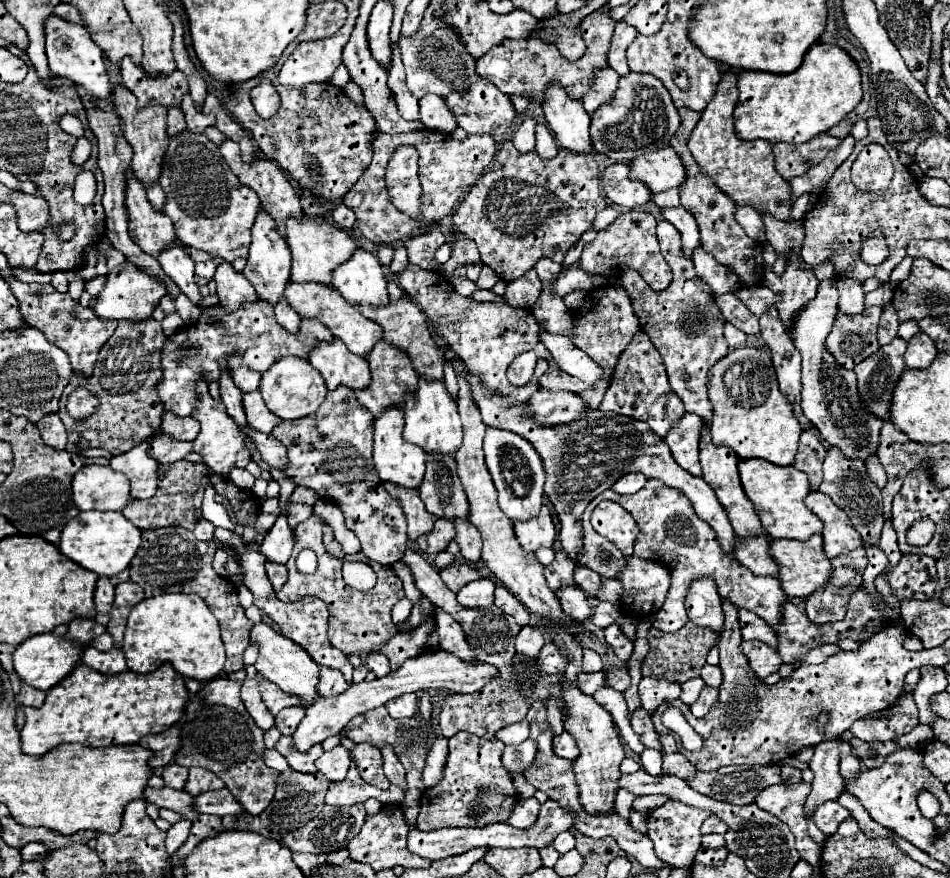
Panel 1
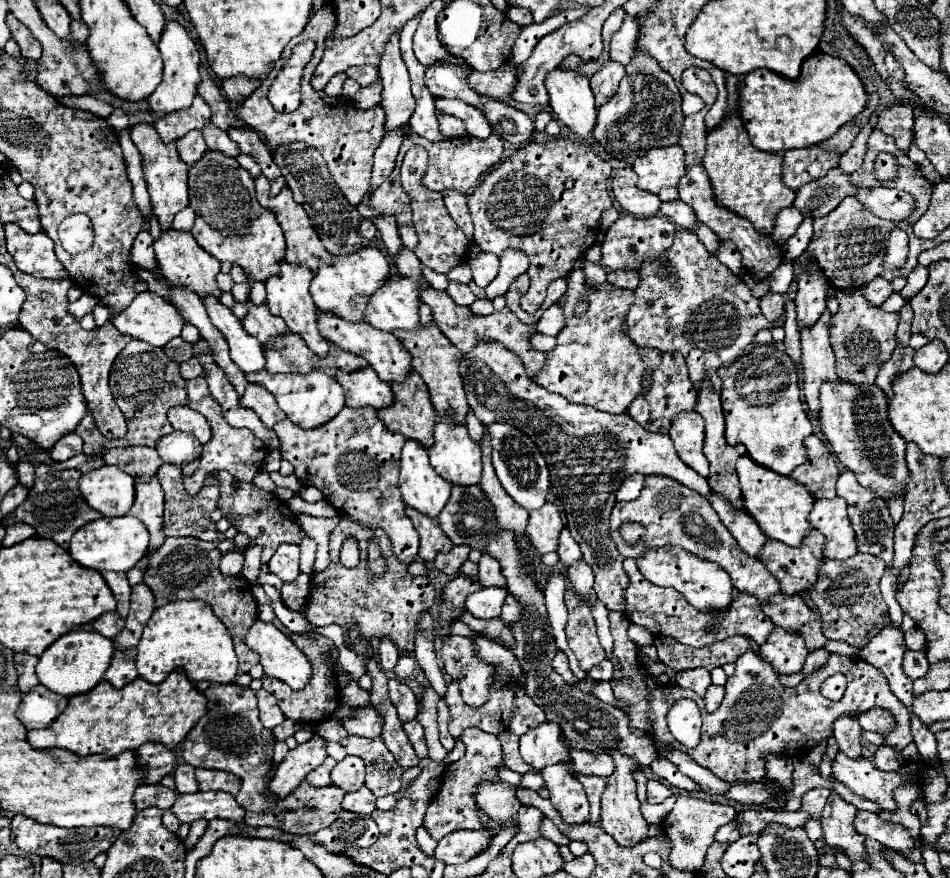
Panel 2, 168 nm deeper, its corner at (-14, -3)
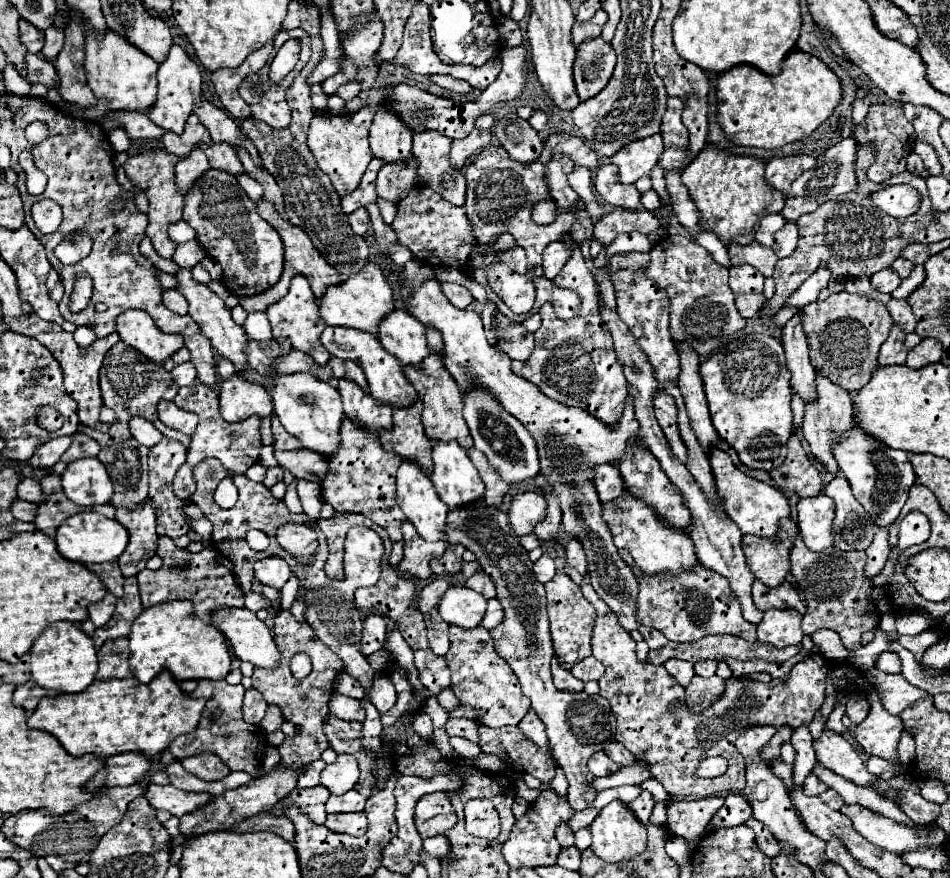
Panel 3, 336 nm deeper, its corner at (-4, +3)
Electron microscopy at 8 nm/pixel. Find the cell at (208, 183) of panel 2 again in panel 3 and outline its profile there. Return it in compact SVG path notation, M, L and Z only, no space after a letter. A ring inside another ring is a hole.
M223 169L205 171L185 195L183 219L195 229L197 241L207 255L221 263L223 285L233 295L257 295L275 285L281 277L283 249L277 231L257 217L253 201L239 187L233 173Z

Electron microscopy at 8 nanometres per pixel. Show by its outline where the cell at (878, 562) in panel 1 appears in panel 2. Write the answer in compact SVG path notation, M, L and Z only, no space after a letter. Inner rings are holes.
M891 621L883 627L881 635L877 635L873 641L869 641L861 649L861 659L871 663L873 667L879 667L883 671L891 691L905 703L905 707L911 707L911 695L913 695L913 681L905 679L903 673L903 653L905 653L905 643L903 643L903 633L901 629L893 627Z

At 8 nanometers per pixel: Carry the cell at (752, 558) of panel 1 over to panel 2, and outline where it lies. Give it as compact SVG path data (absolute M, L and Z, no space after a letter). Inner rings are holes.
M711 491L711 497L709 497L709 503L711 507L719 513L723 525L731 531L731 535L737 539L739 547L751 555L751 557L757 557L757 553L761 551L761 547L765 545L767 537L761 533L759 525L755 523L755 519L751 519L751 515L747 515L743 509L737 509L733 507L723 495Z

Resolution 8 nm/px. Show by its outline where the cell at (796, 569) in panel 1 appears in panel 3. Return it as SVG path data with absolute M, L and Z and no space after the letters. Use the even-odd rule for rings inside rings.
M793 519L781 521L781 531L777 537L757 537L743 535L743 553L751 573L765 583L767 587L779 587L789 575L789 549L799 533L799 527Z

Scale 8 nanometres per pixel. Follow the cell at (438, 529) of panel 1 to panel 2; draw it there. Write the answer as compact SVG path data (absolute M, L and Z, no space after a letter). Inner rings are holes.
M457 545L457 547L453 547L449 553L437 555L435 567L437 567L441 573L445 573L445 575L455 575L455 573L459 573L461 565L467 561L469 551L471 551L471 549L465 547L465 545Z

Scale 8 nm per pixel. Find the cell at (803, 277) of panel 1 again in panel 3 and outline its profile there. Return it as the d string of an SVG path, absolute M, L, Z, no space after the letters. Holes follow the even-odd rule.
M817 371L815 393L817 393L817 397L813 401L805 401L805 417L803 417L801 431L811 447L811 453L827 467L827 471L837 473L839 469L837 469L837 463L833 461L833 453L831 453L831 441L833 441L831 431L839 433L839 431L851 429L851 425L853 425L853 399L851 399L849 391L841 389L837 383L829 381L819 371Z

